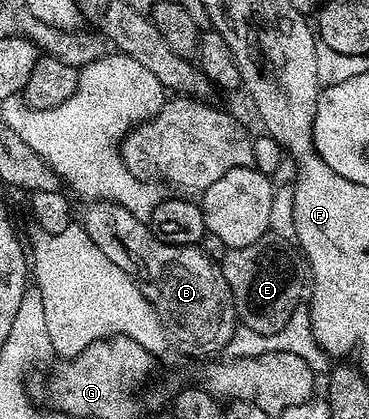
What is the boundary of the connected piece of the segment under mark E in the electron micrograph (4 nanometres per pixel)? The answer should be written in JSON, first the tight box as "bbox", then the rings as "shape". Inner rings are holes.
{"bbox":[222,237,306,335],"shape":[[[265,237],[254,241],[254,245],[229,249],[222,260],[226,285],[230,285],[230,293],[234,297],[237,320],[262,335],[282,329],[302,303],[300,294],[306,291],[301,256],[288,247],[291,246],[279,237]]]}

